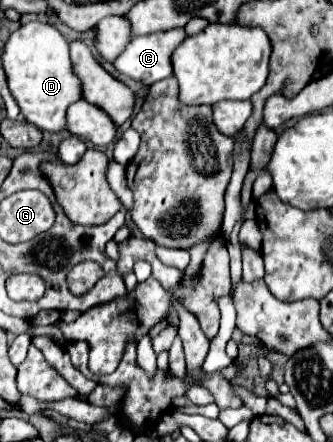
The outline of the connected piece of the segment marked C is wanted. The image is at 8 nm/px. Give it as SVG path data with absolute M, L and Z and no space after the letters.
M183 27L133 37L113 65L125 75L143 81L145 85L153 85L155 81L173 75L171 55L185 41L185 37L187 33Z

